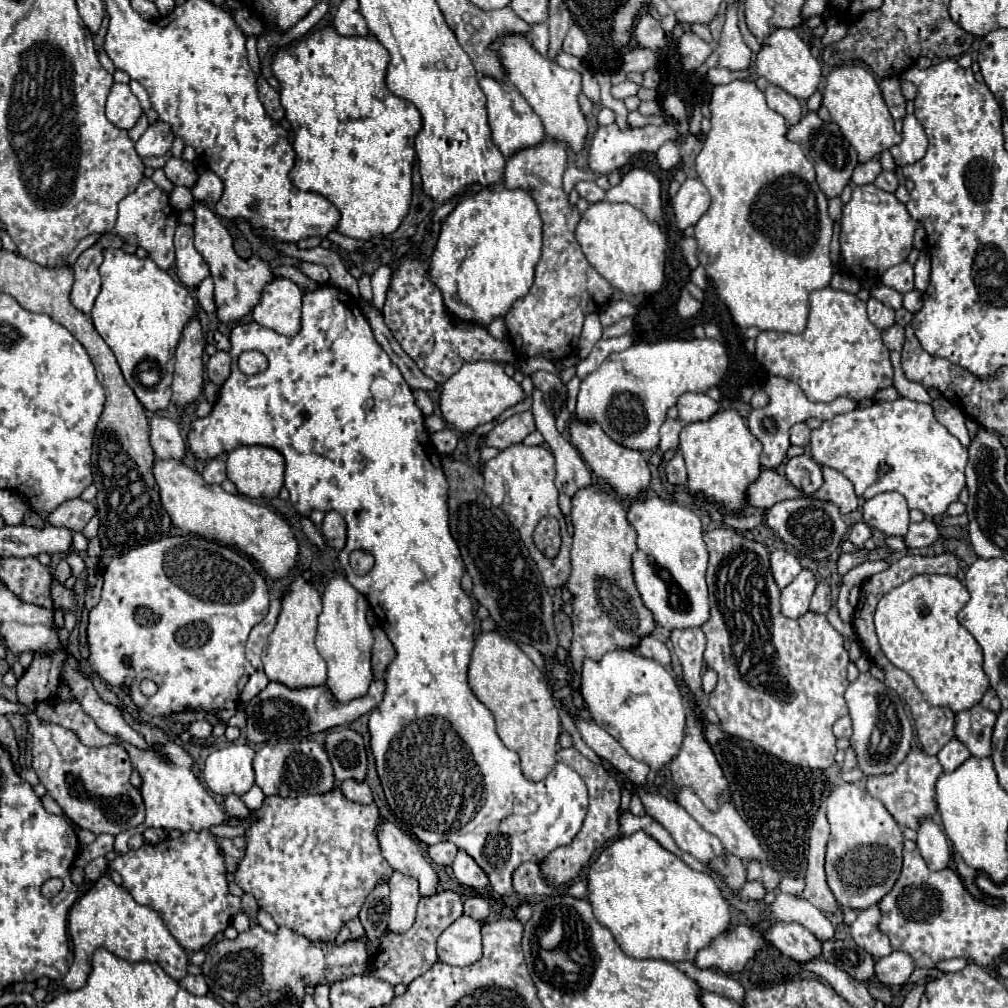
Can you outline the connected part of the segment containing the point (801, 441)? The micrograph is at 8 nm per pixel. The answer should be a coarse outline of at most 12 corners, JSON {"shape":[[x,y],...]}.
{"shape":[[807,424],[791,428],[791,444],[807,446],[811,428]]}

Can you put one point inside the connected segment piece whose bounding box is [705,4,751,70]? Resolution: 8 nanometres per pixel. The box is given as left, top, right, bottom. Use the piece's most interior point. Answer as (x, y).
(732, 52)

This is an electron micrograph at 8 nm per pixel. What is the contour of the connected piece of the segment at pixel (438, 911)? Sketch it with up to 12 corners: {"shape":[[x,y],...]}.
{"shape":[[455,892],[421,898],[415,924],[385,934],[369,972],[409,984],[437,962],[441,932],[463,914]]}

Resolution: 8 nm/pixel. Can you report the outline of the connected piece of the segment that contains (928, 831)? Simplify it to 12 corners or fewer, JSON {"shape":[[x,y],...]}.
{"shape":[[933,818],[917,828],[917,848],[931,870],[949,862],[949,844]]}

